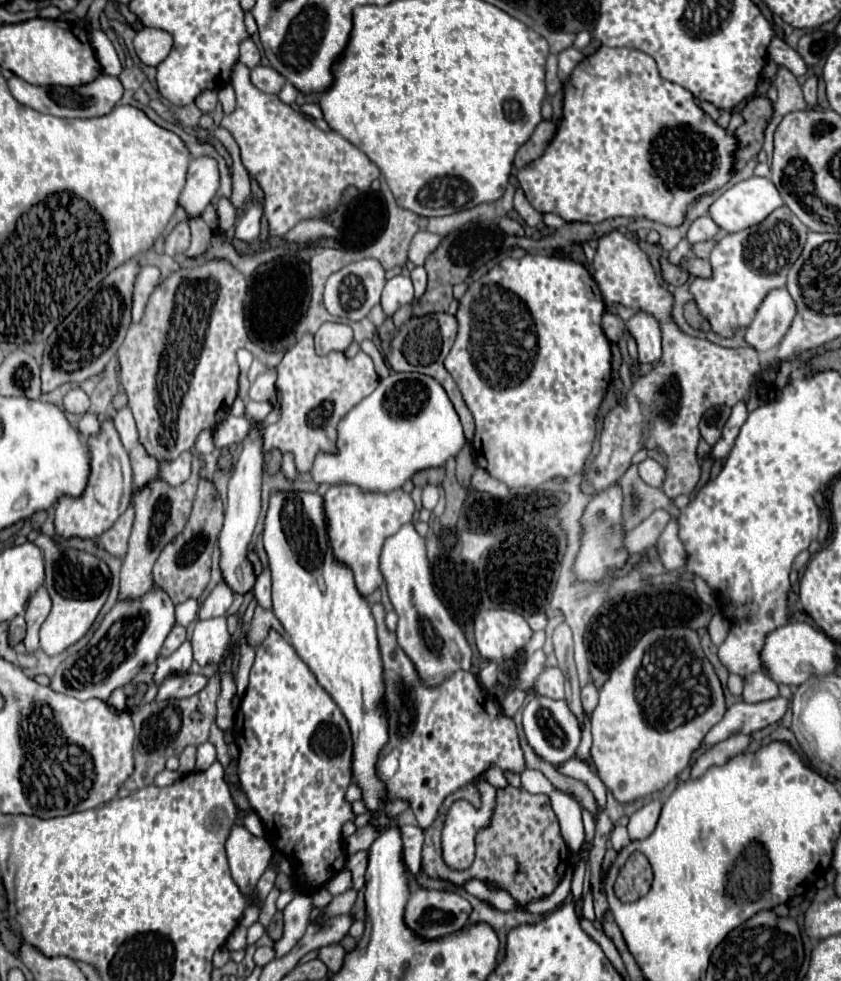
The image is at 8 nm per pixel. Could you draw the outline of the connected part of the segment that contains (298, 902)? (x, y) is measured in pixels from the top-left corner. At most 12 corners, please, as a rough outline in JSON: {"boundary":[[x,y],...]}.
{"boundary":[[300,891],[284,909],[284,935],[276,959],[306,931],[312,895]]}

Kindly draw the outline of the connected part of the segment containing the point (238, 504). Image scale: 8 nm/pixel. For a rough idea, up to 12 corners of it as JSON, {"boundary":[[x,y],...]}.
{"boundary":[[260,431],[242,443],[228,483],[220,571],[232,593],[252,591],[248,545],[260,517]]}

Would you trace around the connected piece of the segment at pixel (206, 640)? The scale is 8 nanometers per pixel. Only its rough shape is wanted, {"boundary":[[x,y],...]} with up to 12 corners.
{"boundary":[[226,617],[196,621],[198,665],[220,663],[230,643]]}

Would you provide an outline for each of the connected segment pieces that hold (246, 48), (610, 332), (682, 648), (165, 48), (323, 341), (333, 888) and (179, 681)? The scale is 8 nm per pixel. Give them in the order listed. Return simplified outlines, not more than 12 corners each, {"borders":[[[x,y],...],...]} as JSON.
{"borders":[[[248,37],[240,45],[240,63],[256,67],[260,53]],[[618,315],[602,317],[602,331],[612,343],[624,335],[624,321]],[[690,627],[648,629],[600,687],[590,757],[662,791],[726,711]],[[140,29],[134,51],[148,67],[158,67],[172,49],[172,35]],[[324,323],[314,345],[318,355],[346,351],[352,329],[346,323]],[[342,870],[326,885],[332,896],[352,888],[350,871]],[[166,677],[154,701],[184,699],[206,685],[206,677]]]}

